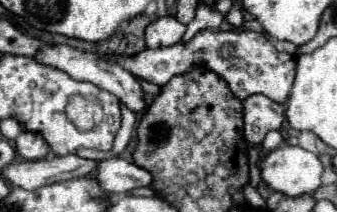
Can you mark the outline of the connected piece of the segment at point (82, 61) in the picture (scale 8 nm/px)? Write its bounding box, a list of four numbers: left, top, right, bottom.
[35,45,145,113]

